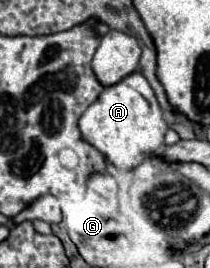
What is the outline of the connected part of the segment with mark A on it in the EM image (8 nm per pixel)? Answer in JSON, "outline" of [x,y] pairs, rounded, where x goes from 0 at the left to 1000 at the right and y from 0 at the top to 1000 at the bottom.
{"outline":[[[633,265],[567,310],[490,332],[471,369],[386,429],[376,481],[395,519],[462,549],[557,631],[624,631],[690,586],[767,563],[776,511],[805,474],[690,280],[671,265]]]}

